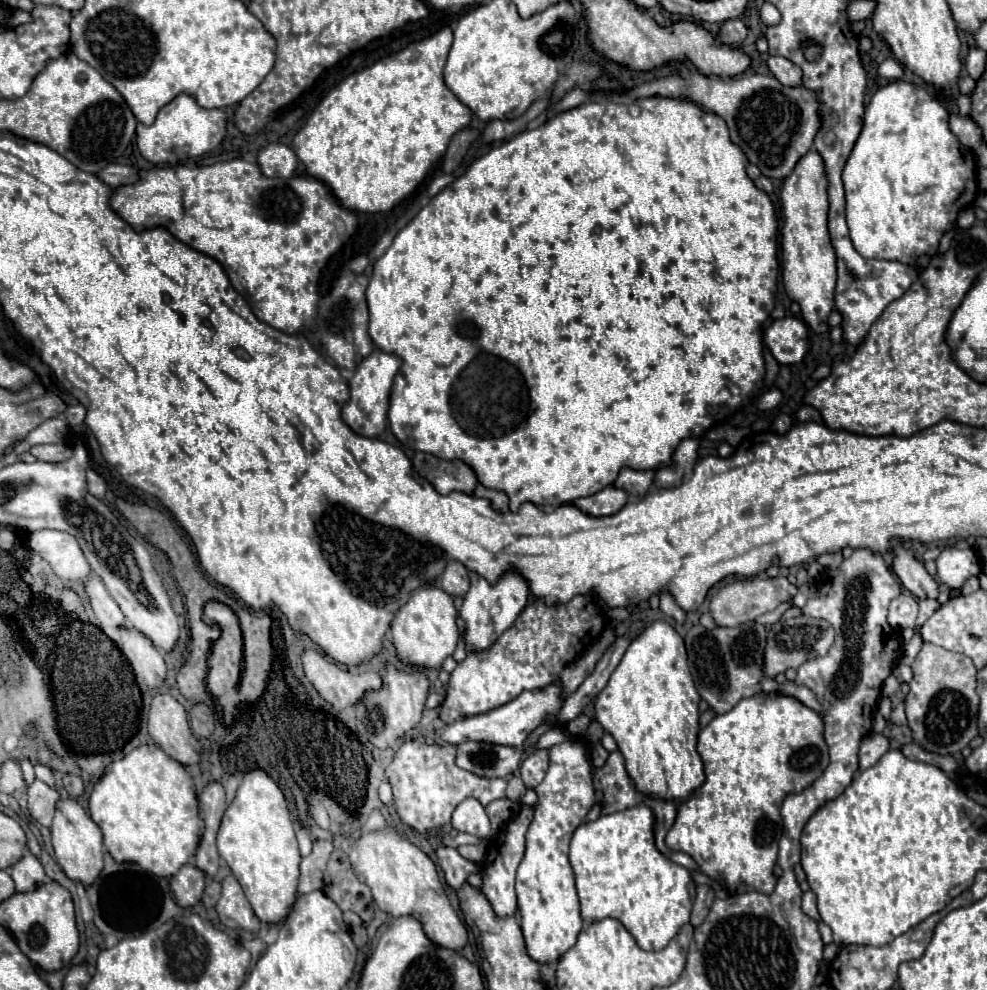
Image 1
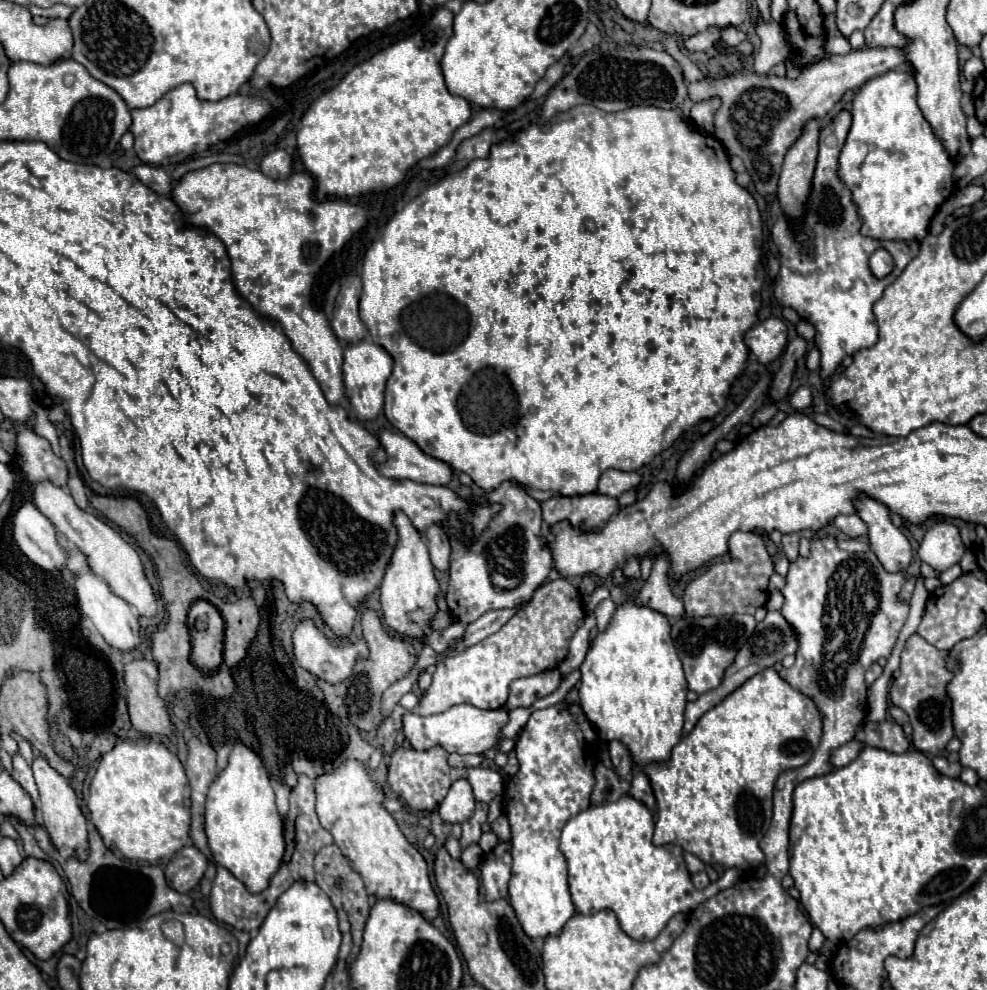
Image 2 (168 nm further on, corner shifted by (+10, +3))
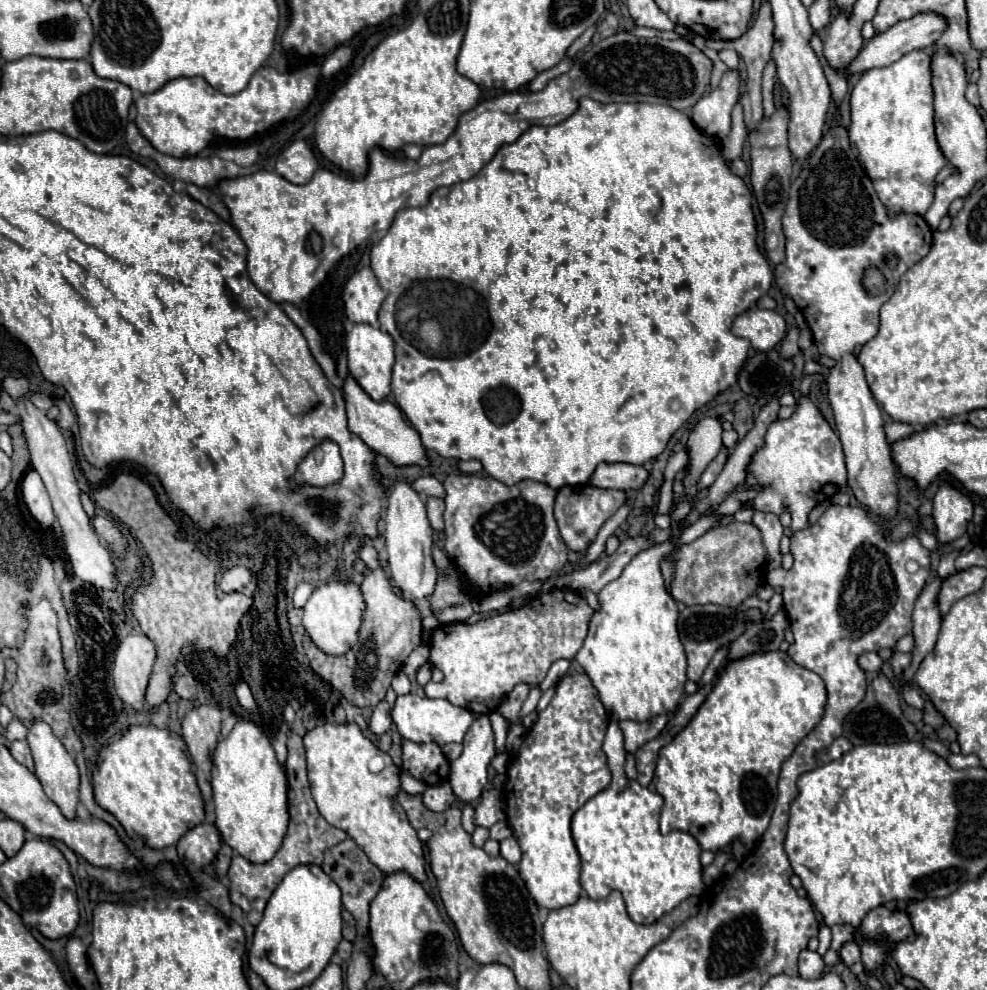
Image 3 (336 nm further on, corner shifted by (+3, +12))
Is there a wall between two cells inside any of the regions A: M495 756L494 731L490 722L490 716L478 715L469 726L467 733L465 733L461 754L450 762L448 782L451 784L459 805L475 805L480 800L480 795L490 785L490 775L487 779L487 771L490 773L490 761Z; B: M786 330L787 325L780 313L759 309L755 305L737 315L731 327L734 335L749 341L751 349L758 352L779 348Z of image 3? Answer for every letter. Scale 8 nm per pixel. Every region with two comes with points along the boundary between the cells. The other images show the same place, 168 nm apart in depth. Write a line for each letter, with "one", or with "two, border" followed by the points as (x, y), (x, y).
A: one
B: one

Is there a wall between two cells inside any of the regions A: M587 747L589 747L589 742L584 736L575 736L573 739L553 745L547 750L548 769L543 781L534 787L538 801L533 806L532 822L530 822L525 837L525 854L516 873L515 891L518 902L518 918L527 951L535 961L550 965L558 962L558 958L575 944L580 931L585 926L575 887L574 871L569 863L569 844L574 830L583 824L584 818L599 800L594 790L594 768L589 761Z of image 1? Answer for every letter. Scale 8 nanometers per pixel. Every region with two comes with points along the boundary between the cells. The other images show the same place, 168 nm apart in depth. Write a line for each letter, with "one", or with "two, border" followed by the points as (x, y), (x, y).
A: one

